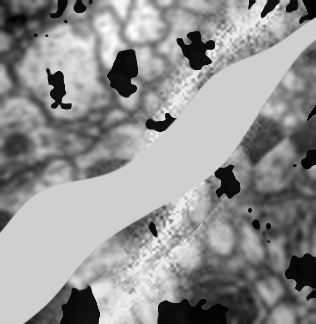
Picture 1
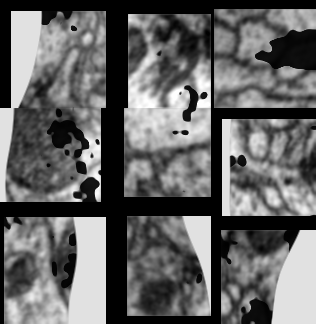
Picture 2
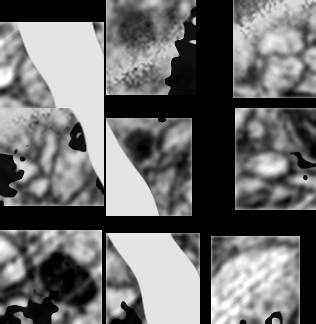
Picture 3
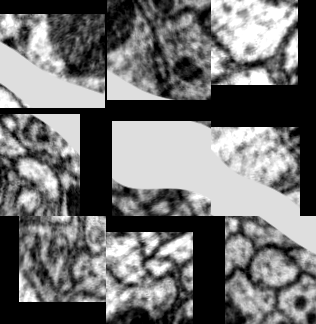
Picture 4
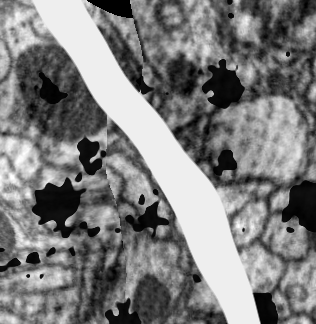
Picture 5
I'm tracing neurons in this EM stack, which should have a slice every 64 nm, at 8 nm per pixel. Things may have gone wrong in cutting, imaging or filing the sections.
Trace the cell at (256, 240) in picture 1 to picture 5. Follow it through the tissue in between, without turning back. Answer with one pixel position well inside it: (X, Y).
(65, 259)

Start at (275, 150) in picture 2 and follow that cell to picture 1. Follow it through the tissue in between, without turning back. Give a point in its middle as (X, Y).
(221, 238)

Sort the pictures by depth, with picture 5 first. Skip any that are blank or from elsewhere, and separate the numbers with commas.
5, 2, 3, 4, 1

